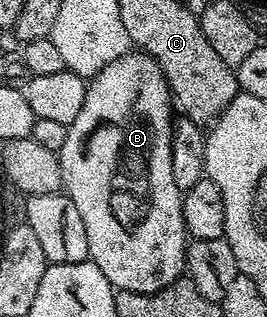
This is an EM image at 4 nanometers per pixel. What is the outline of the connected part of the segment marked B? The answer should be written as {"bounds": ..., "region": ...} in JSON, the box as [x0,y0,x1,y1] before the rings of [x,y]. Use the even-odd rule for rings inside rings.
{"bounds":[59,51,189,293],"region":[[[128,51],[123,57],[109,63],[100,73],[90,78],[85,103],[81,103],[81,112],[78,113],[77,119],[73,119],[73,123],[67,126],[65,147],[61,147],[59,152],[63,189],[67,197],[73,199],[73,204],[76,205],[77,211],[81,214],[81,219],[85,222],[85,235],[89,239],[88,258],[101,271],[101,275],[105,275],[105,279],[109,279],[109,283],[116,290],[124,289],[134,293],[156,293],[165,287],[169,287],[184,276],[189,238],[185,227],[185,219],[183,218],[183,193],[177,187],[177,183],[173,183],[172,124],[173,98],[161,67],[145,52]]]}

